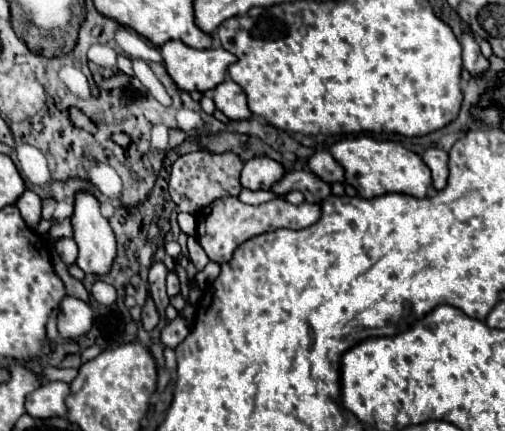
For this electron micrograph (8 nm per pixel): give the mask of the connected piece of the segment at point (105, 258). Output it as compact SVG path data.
M90 193L76 195L74 215L72 215L72 227L74 227L74 241L78 245L78 261L76 265L90 275L106 275L112 269L112 263L116 259L116 239L108 225L108 221L100 213L98 201Z

